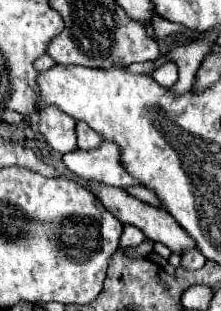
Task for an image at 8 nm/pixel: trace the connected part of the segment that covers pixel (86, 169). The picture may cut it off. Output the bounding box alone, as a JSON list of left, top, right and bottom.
[63,141,139,189]

